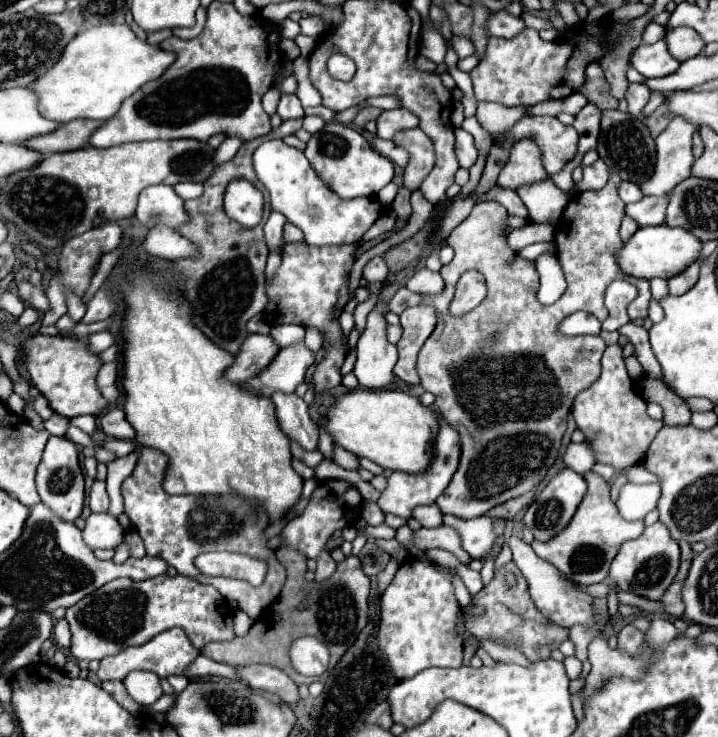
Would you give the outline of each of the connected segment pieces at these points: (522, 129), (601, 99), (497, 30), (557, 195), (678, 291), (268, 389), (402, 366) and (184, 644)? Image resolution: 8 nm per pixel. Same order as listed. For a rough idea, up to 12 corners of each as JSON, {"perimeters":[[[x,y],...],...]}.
{"perimeters":[[[524,117],[500,139],[532,137],[548,175],[578,151],[578,133],[556,117]],[[598,63],[586,67],[580,93],[602,111],[618,109]],[[492,11],[486,21],[490,37],[516,37],[524,21],[508,11]],[[552,179],[518,189],[528,221],[556,225],[570,197]],[[698,263],[668,279],[670,295],[684,295],[698,281]],[[304,339],[280,349],[262,375],[242,383],[270,397],[292,393],[314,353]],[[432,305],[400,315],[396,377],[418,385],[416,357],[436,327]],[[178,627],[100,661],[100,681],[182,675],[200,655]]]}

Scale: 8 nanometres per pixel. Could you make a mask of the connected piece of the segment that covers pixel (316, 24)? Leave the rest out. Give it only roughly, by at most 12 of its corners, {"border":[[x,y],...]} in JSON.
{"border":[[320,17],[300,21],[304,35],[320,35],[324,21]]}

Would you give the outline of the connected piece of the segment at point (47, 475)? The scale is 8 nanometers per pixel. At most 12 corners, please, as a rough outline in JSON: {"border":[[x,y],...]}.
{"border":[[48,439],[36,485],[70,523],[84,505],[78,449]]}

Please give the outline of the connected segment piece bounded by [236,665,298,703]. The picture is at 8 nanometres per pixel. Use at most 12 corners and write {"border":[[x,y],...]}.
{"border":[[244,665],[236,673],[252,689],[298,701],[296,683],[272,665]]}

